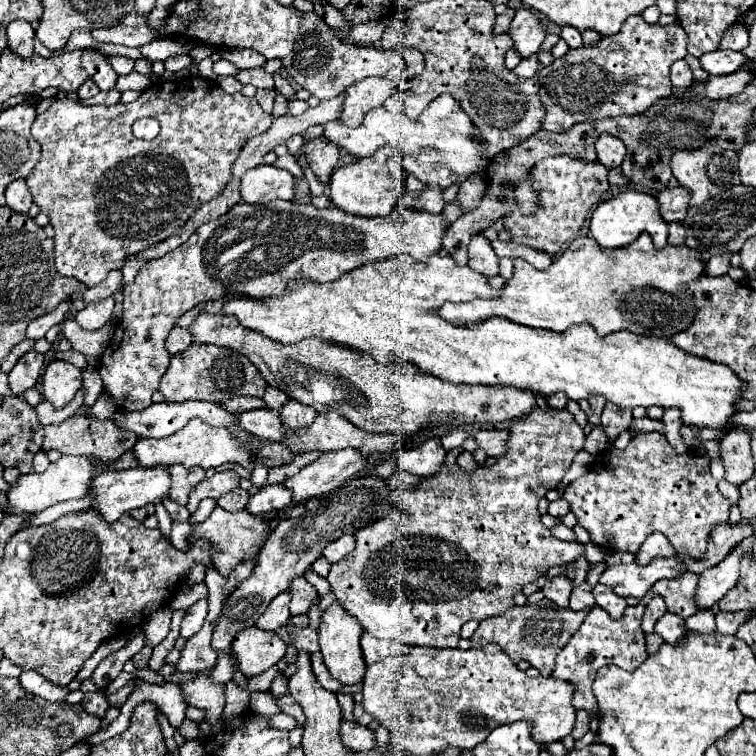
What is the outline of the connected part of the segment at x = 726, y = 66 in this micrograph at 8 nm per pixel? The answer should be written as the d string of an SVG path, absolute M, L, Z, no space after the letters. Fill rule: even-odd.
M715 50L715 52L707 52L699 58L701 68L709 76L723 76L723 74L737 72L745 60L747 60L745 54L733 52L733 50Z

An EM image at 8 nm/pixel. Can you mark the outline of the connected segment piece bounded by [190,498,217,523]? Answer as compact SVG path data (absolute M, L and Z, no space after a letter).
M212 498L203 499L199 503L197 511L190 516L191 522L200 523L203 520L205 520L205 518L209 516L209 514L213 511L216 505L217 501L215 499Z

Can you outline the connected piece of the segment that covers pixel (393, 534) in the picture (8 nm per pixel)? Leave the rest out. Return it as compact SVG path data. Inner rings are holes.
M537 408L509 428L507 454L496 464L478 465L473 474L465 470L449 472L447 466L443 466L443 470L435 474L437 478L425 478L417 490L393 490L391 514L361 528L355 534L355 550L343 558L343 562L331 564L327 580L337 602L355 616L369 634L375 634L375 638L391 638L409 646L455 648L465 622L481 622L503 614L513 606L513 596L521 592L527 582L537 582L549 568L565 566L585 554L585 544L555 538L549 528L541 524L537 510L537 500L547 492L539 490L539 486L555 488L569 470L575 454L583 450L583 444L585 434L567 410L553 410L549 414Z

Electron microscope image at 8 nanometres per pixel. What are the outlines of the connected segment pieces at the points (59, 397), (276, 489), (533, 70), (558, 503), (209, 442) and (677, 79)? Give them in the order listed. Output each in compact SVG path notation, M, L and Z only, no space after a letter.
M53 360L47 364L41 380L43 398L55 408L63 408L71 402L81 386L81 370L69 362Z
M277 482L277 484L267 484L261 490L257 490L257 494L249 498L247 510L251 514L265 516L271 510L281 510L289 504L291 504L291 490L287 490L287 486Z
M531 54L529 58L523 58L517 66L515 66L515 74L519 78L535 78L537 76L537 70L539 70L539 60L537 60L537 54Z
M559 498L559 500L555 500L555 502L549 502L549 514L553 516L553 518L563 518L565 514L569 512L569 502L565 500L565 498Z
M191 418L191 422L183 430L179 430L167 438L139 438L137 444L133 446L133 452L135 452L139 466L145 466L145 468L155 466L157 462L161 462L161 464L183 464L187 468L201 466L205 470L217 468L225 462L237 462L237 464L245 466L247 470L255 468L251 452L247 452L239 444L235 444L235 440L231 438L231 434L225 428L207 426L199 418Z
M677 60L671 66L671 82L675 88L689 88L693 84L693 74L685 60Z

